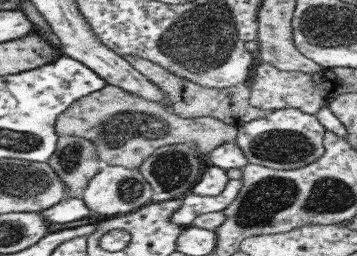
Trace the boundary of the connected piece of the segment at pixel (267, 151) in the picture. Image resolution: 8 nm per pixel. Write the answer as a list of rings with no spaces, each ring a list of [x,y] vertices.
[[[276,109],[266,117],[244,123],[237,128],[236,143],[244,152],[248,164],[263,165],[270,169],[300,169],[324,155],[324,134],[327,129],[317,116],[301,109]]]

